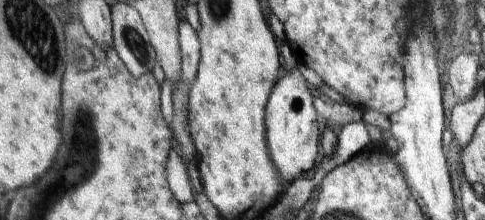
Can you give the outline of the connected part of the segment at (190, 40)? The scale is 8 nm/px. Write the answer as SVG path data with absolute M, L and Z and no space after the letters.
M181 19L179 21L179 47L181 47L181 83L177 85L177 89L173 91L173 119L171 119L171 133L173 139L177 139L183 157L191 161L195 161L195 145L189 137L189 129L187 129L187 111L189 111L189 87L195 81L197 75L197 67L201 61L201 43L197 37L197 31L193 31L193 27Z

